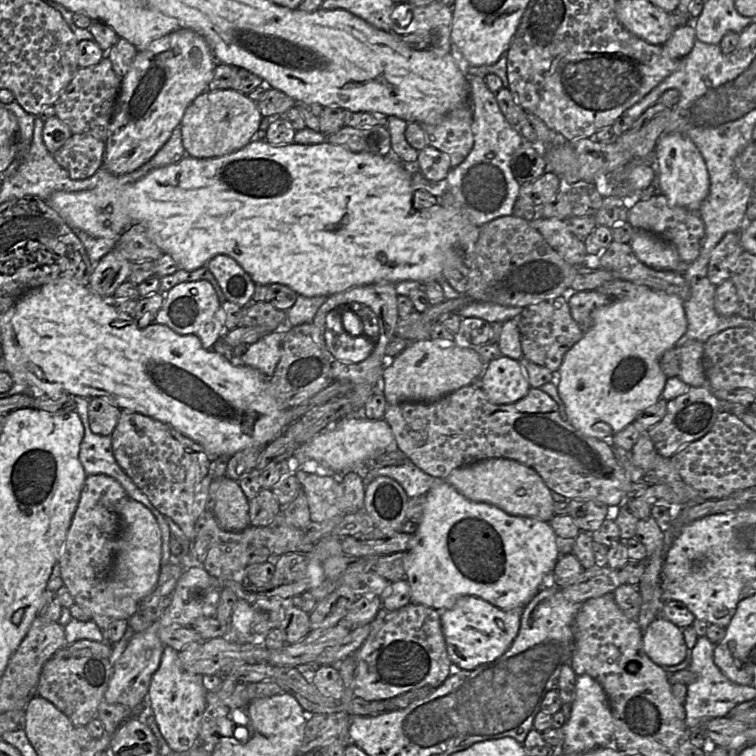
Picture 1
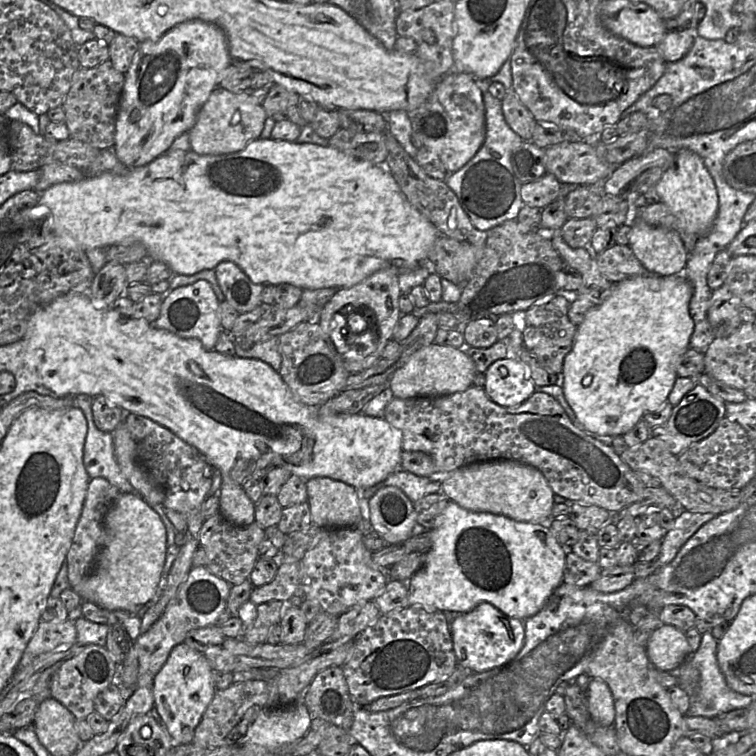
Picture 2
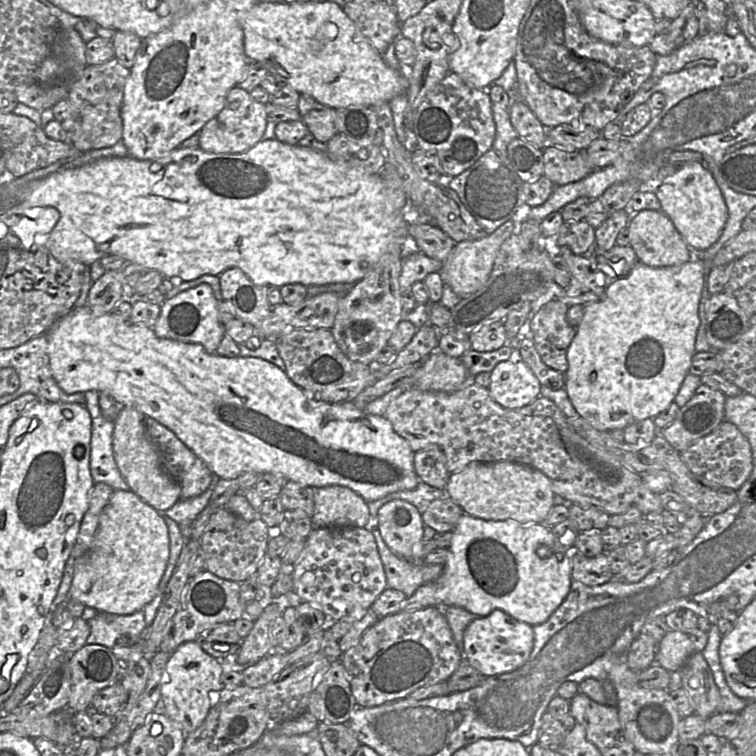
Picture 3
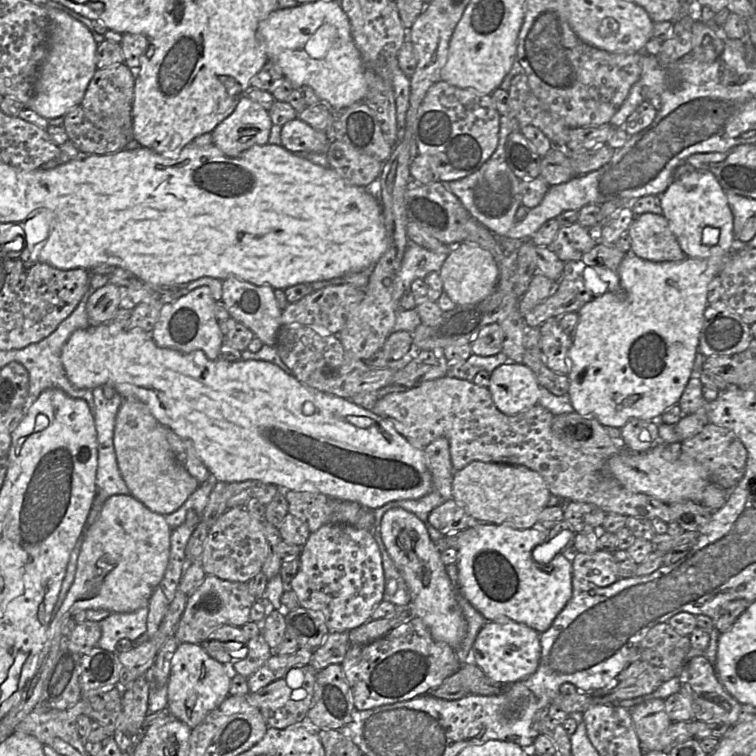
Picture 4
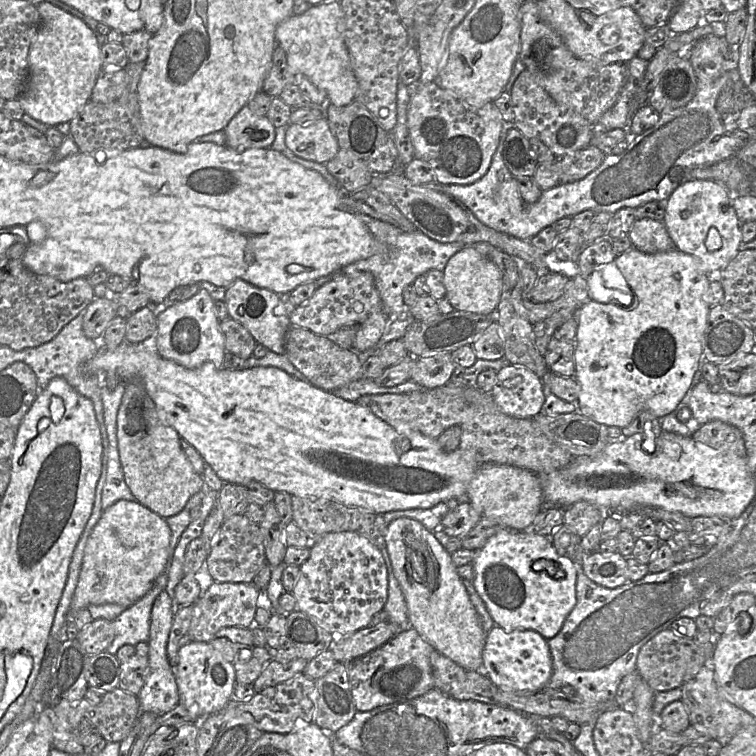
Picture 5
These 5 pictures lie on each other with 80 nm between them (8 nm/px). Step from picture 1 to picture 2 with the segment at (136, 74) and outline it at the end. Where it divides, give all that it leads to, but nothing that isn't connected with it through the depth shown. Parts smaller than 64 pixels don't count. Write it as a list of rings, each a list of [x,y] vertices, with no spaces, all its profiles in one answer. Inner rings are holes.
[[[199,19],[178,24],[156,41],[140,43],[125,73],[116,116],[113,148],[117,159],[127,167],[142,167],[165,154],[179,135],[188,133],[194,126],[199,110],[218,87],[219,74],[231,63],[224,31]]]

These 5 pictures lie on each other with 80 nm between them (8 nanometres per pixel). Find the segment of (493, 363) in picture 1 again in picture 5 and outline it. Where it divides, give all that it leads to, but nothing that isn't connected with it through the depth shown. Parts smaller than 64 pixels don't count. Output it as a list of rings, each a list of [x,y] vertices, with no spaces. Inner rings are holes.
[[[520,365],[504,366],[497,372],[490,392],[498,409],[514,418],[534,418],[544,403],[542,380]]]

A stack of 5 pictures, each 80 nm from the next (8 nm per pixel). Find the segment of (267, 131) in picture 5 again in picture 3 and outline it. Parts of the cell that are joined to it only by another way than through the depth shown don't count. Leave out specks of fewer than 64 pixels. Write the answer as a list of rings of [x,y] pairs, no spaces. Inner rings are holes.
[[[235,87],[229,91],[222,111],[198,133],[199,148],[211,153],[243,153],[263,140],[268,121],[267,106],[255,101],[246,90]]]

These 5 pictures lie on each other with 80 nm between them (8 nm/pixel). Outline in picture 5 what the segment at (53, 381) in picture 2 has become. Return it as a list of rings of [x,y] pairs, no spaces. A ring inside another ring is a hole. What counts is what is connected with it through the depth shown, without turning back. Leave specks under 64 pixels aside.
[[[123,341],[114,350],[99,348],[88,362],[88,369],[115,372],[123,380],[141,380],[156,405],[161,421],[173,427],[180,438],[195,447],[225,483],[245,485],[256,481],[275,492],[325,498],[347,506],[385,513],[431,508],[452,498],[466,501],[470,481],[482,465],[468,450],[458,447],[446,452],[437,439],[419,431],[400,433],[369,408],[345,400],[308,381],[296,379],[277,367],[229,370],[205,362],[191,369],[145,349],[142,343]]]

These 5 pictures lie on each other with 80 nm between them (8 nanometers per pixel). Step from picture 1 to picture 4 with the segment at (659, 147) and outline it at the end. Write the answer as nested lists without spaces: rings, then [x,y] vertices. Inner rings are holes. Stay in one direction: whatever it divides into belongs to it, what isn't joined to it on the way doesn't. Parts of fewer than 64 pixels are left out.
[[[705,170],[686,173],[675,179],[659,196],[663,216],[687,257],[708,259],[728,258],[734,252],[736,237],[733,232],[733,214],[729,207],[726,191],[714,175]],[[713,227],[719,230],[717,243],[706,245],[702,242],[703,230]]]

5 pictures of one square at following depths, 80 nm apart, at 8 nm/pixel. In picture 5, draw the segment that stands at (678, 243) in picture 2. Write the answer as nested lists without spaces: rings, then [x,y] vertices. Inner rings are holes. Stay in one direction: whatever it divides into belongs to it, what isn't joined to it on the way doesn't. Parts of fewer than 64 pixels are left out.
[[[636,219],[628,235],[632,247],[644,253],[655,254],[676,248],[663,221]]]

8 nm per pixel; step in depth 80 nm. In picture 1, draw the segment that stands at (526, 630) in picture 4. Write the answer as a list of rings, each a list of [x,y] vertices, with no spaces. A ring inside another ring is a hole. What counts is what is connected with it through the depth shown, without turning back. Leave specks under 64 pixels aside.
[[[474,596],[458,598],[454,607],[442,611],[440,617],[447,653],[453,666],[460,670],[473,670],[502,656],[519,633],[522,610],[504,611]]]

